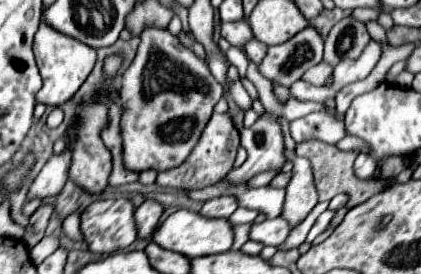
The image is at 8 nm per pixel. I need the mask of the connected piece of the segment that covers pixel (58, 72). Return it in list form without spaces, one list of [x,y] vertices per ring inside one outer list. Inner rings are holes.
[[[41,22],[39,32],[35,34],[35,44],[33,44],[35,60],[43,78],[43,88],[37,92],[37,102],[45,106],[61,106],[67,100],[73,98],[73,94],[81,88],[85,78],[95,66],[97,52],[77,40],[71,40],[69,36],[63,36],[61,32],[55,32],[53,28],[47,28],[47,24]]]

